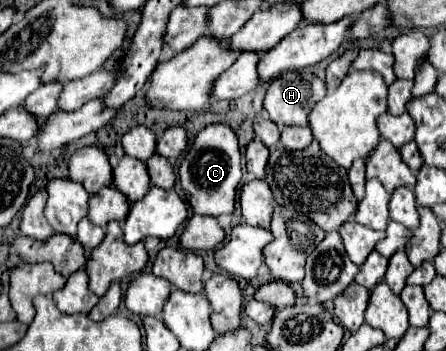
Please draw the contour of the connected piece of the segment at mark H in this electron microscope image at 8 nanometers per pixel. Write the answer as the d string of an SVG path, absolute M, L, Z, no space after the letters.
M284 71L270 81L264 109L278 125L308 125L308 109L326 95L326 85L314 73Z

